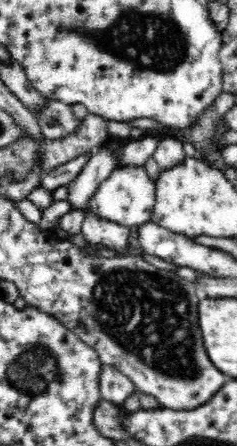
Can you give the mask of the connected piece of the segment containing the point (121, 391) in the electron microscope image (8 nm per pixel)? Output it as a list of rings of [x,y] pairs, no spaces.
[[[101,365],[99,391],[103,400],[122,405],[125,399],[137,391],[131,380],[115,366]]]

